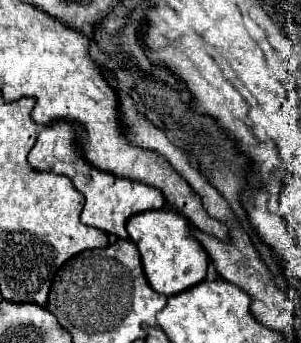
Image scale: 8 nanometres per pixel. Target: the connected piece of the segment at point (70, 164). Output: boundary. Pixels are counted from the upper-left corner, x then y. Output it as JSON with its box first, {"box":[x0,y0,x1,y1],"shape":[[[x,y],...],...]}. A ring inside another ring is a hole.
{"box":[27,124,165,238],"shape":[[[71,124],[43,128],[27,160],[29,160],[29,166],[37,172],[53,172],[53,174],[67,176],[73,182],[73,186],[85,196],[85,208],[81,212],[81,222],[87,226],[99,228],[107,234],[115,234],[117,238],[127,238],[125,224],[131,216],[145,212],[145,210],[159,210],[165,206],[165,196],[159,188],[145,186],[141,182],[131,182],[125,178],[117,178],[117,176],[111,176],[109,172],[101,172],[93,168],[91,164],[85,164],[77,148],[75,128]]]}

